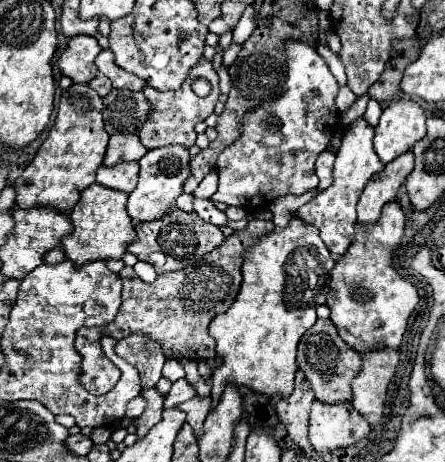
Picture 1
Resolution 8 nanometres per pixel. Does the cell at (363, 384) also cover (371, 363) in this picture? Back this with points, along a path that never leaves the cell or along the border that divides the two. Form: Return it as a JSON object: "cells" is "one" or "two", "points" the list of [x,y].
{"cells":"one","points":[[369,374]]}

